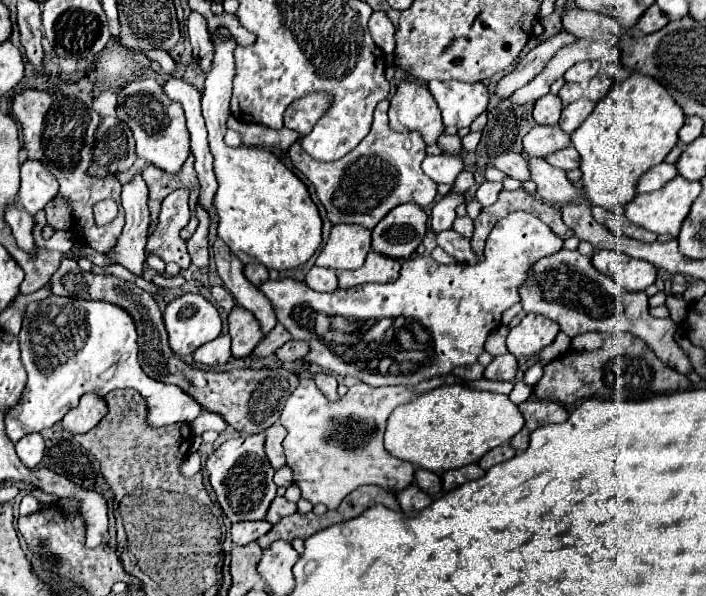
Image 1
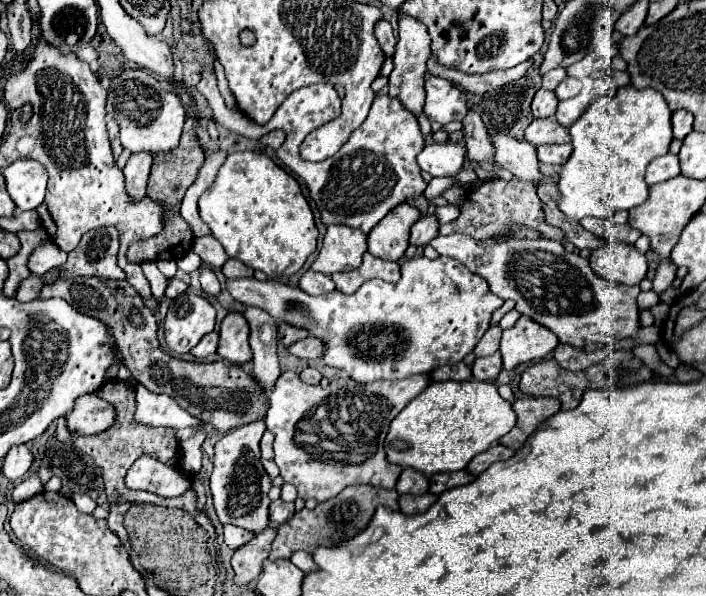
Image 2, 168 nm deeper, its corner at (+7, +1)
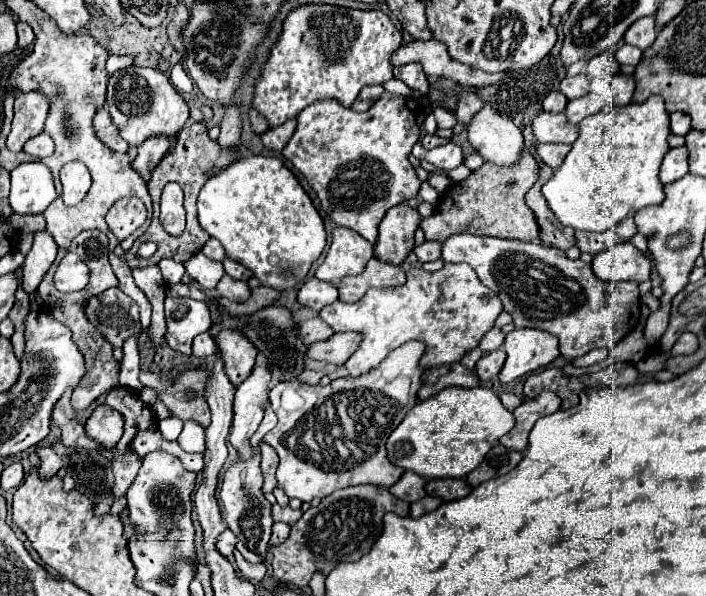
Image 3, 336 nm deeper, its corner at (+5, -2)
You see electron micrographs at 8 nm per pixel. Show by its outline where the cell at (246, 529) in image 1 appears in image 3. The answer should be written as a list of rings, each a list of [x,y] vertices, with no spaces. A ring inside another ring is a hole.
[[[224,530],[218,538],[216,538],[216,550],[222,554],[222,556],[226,556],[226,558],[230,558],[232,556],[232,552],[234,552],[234,548],[236,548],[236,536],[234,536],[234,532],[232,530]]]

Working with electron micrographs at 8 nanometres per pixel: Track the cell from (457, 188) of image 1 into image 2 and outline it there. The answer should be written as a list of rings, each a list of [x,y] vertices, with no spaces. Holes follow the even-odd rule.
[[[434,177],[434,179],[428,183],[428,187],[426,187],[426,191],[424,191],[424,195],[426,195],[426,199],[428,199],[427,214],[432,214],[436,211],[436,205],[432,203],[432,199],[440,197],[446,189],[450,189],[450,187],[454,187],[454,185],[460,187],[462,183],[456,181],[454,177]]]

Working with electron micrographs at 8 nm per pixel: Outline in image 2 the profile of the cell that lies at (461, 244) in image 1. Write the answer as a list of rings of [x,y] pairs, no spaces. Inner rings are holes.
[[[438,235],[436,239],[430,241],[430,245],[446,257],[452,257],[456,261],[460,261],[462,265],[466,265],[470,271],[482,275],[488,283],[492,293],[496,293],[502,299],[514,299],[516,301],[516,309],[522,315],[528,315],[530,319],[538,321],[540,325],[548,327],[550,331],[554,331],[560,339],[560,343],[570,343],[574,347],[584,347],[590,343],[614,343],[622,337],[630,337],[636,335],[640,331],[640,319],[638,319],[638,305],[636,305],[636,297],[640,293],[640,287],[622,287],[616,283],[608,283],[608,279],[594,275],[588,259],[580,257],[578,253],[568,253],[564,249],[562,243],[556,241],[548,241],[548,239],[536,239],[536,241],[528,241],[528,239],[508,239],[498,243],[496,239],[482,239],[476,241],[468,235]]]

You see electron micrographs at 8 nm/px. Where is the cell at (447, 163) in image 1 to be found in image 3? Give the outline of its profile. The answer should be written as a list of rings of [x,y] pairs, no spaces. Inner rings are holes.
[[[418,141],[418,144],[412,148],[412,154],[416,158],[426,158],[430,164],[434,164],[436,168],[442,168],[442,170],[456,168],[464,160],[462,148],[458,144],[454,144],[454,142],[448,142],[446,146],[438,146],[434,150],[424,150],[424,146]]]

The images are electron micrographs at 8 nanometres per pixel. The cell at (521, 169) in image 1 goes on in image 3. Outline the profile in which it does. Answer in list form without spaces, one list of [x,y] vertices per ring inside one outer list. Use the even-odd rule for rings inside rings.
[[[462,88],[462,90],[458,92],[458,104],[456,104],[456,118],[458,118],[458,122],[468,124],[468,120],[470,120],[482,106],[484,106],[484,102],[482,102],[482,98],[480,98],[474,90]]]

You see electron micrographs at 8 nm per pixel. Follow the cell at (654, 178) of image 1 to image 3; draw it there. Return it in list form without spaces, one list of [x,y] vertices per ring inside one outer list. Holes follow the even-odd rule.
[[[686,146],[670,148],[660,166],[660,182],[670,184],[688,172],[688,150]]]

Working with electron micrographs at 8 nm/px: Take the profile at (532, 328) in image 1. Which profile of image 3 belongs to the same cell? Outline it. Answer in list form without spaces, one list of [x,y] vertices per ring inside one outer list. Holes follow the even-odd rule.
[[[534,328],[512,330],[510,334],[506,334],[504,348],[508,358],[498,374],[502,384],[548,366],[560,354],[558,338]]]

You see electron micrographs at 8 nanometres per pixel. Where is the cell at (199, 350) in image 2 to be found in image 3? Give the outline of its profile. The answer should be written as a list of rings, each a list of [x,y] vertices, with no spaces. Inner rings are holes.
[[[202,332],[194,338],[192,354],[196,358],[210,358],[210,356],[214,356],[214,350],[216,350],[216,344],[214,344],[214,340],[210,340],[208,332]]]

